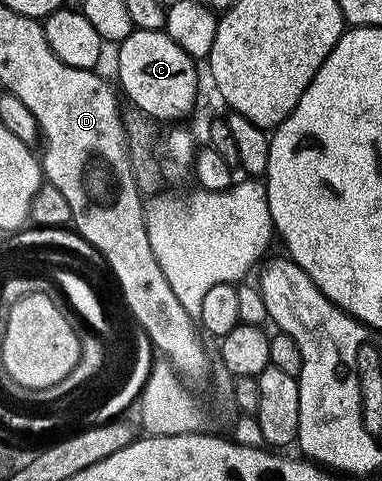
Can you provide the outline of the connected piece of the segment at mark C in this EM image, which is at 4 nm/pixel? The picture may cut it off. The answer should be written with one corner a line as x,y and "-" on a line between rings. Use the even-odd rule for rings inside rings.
135,31
123,41
117,44
116,51
118,51
118,83
121,94
126,95
143,111
146,115
151,115
154,119
178,119
174,121
182,121
182,118
189,113
194,107
194,102
198,99
198,67
199,64
188,53
184,53
184,49
180,49
180,45
176,45
176,41
172,41
172,37
168,37
165,31

